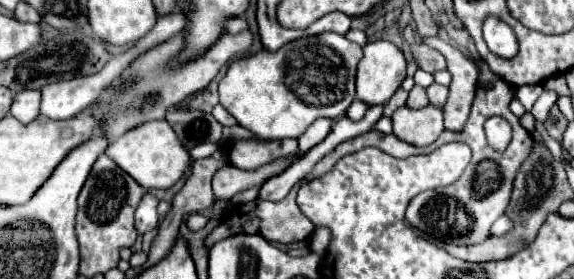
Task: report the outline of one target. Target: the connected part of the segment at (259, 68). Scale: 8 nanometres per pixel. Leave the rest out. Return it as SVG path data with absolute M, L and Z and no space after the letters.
M325 32L317 36L297 38L277 52L259 50L253 56L237 58L227 68L227 74L219 82L221 106L247 130L255 132L263 140L283 140L299 138L317 118L343 116L349 104L355 100L355 72L357 64L363 58L359 44L349 42L337 32Z

